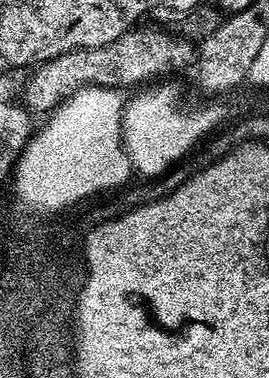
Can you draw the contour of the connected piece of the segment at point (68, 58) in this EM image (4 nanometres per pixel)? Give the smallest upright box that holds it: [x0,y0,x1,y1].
[22,26,164,114]

